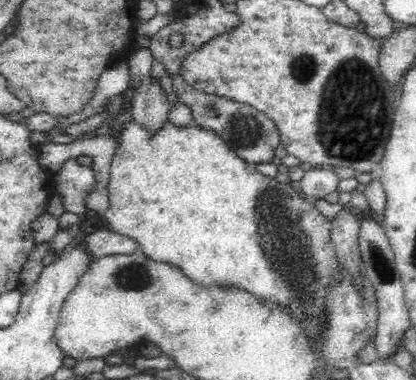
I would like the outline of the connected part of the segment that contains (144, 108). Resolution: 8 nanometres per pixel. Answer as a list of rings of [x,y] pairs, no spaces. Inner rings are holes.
[[[149,77],[130,94],[130,113],[136,124],[146,129],[150,135],[155,135],[168,122],[170,103],[158,81]]]

